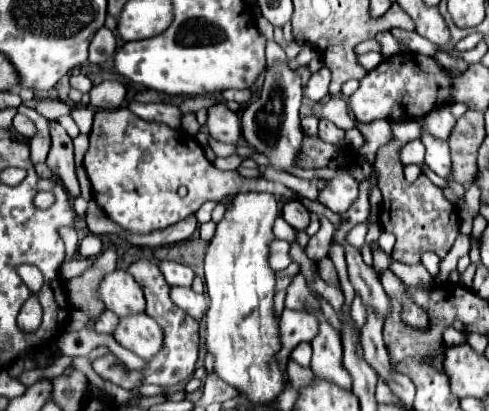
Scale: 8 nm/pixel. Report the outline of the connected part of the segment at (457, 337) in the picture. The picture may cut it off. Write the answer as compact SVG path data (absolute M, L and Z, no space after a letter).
M449 327L445 330L443 339L445 341L445 344L449 346L454 346L467 342L466 334L455 330L453 327Z

